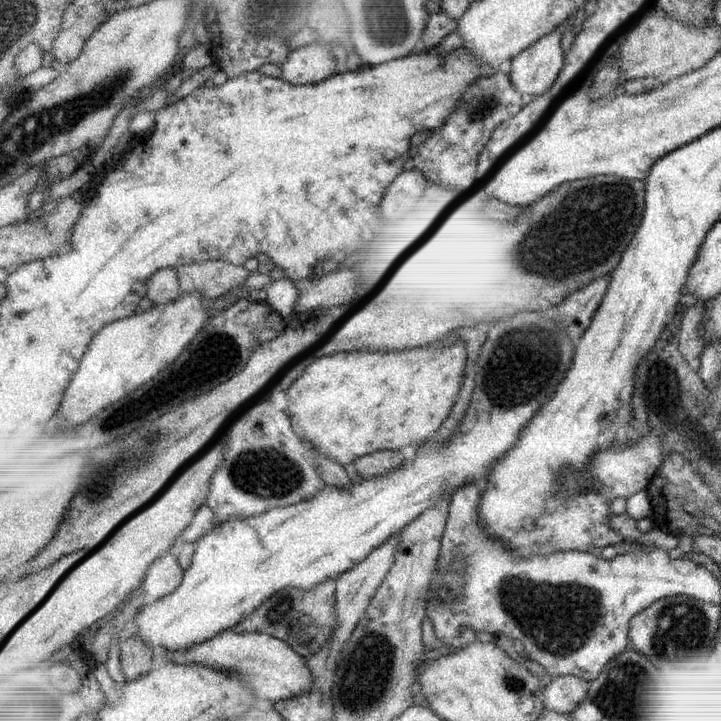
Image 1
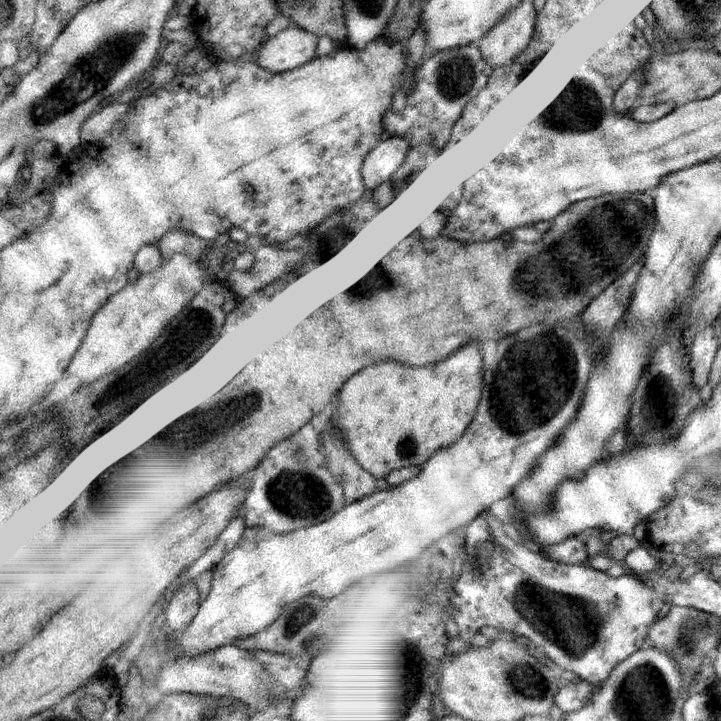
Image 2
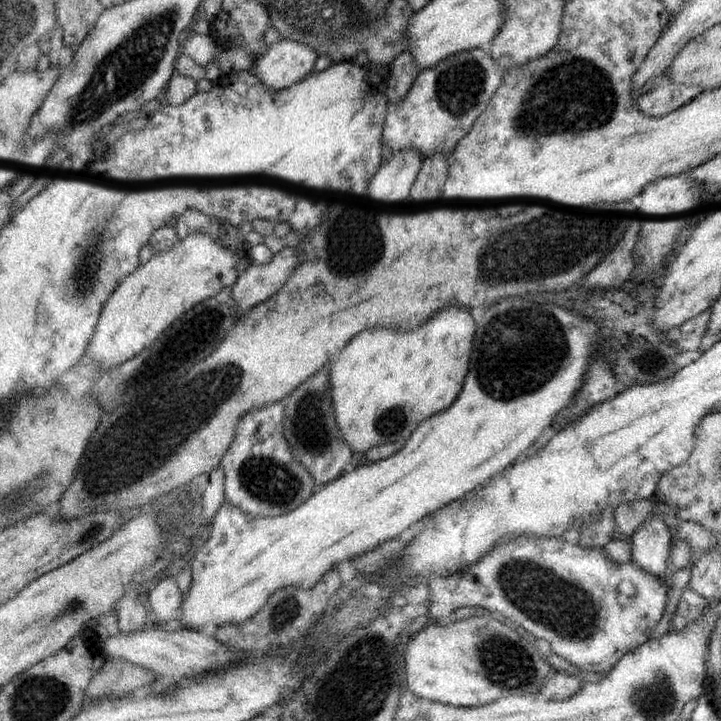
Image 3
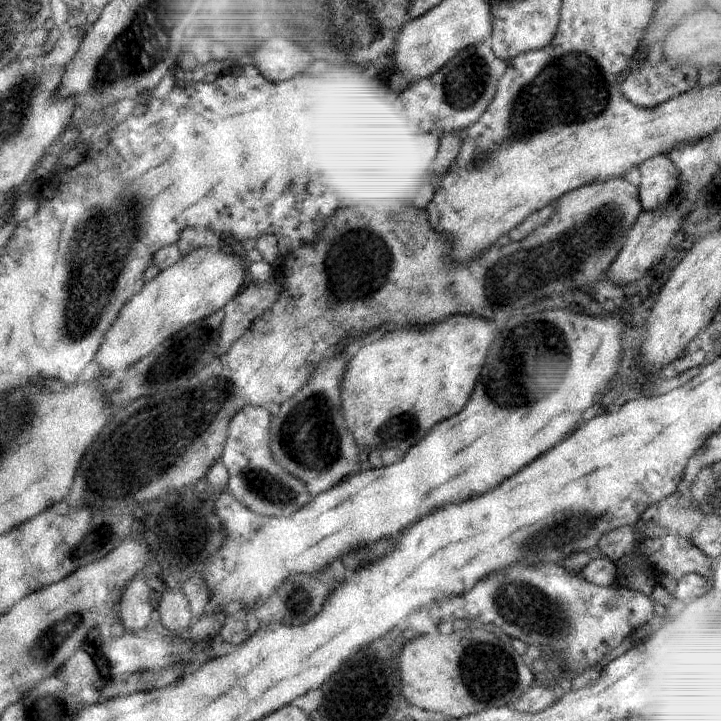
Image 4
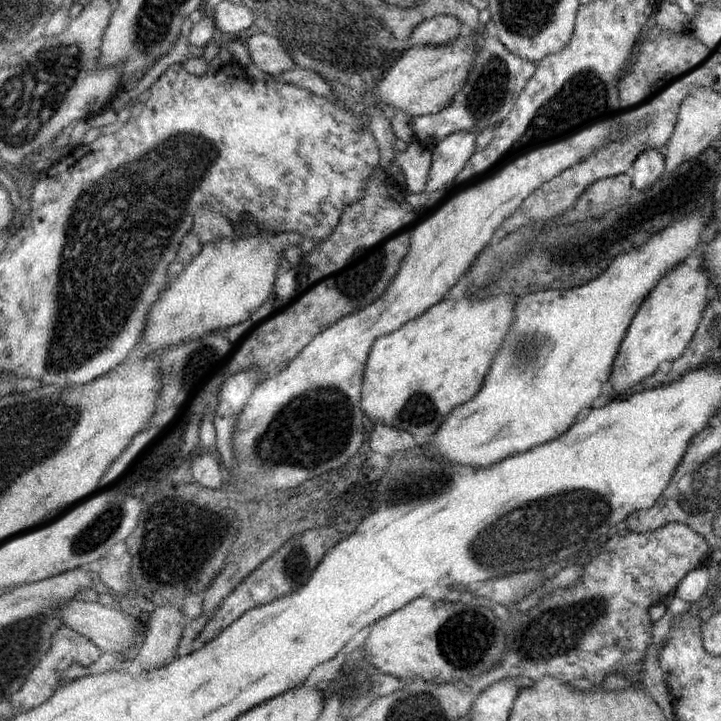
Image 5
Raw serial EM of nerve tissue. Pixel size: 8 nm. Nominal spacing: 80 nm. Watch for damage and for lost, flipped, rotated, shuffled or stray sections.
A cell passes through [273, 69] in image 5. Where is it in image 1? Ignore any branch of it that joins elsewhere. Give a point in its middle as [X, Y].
[314, 65]

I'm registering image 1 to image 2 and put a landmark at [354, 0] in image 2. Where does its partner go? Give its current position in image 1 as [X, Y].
[369, 18]

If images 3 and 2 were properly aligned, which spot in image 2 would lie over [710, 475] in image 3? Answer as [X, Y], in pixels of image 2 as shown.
[696, 521]

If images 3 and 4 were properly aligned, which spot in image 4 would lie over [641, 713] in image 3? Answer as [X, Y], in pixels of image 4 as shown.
[624, 715]

